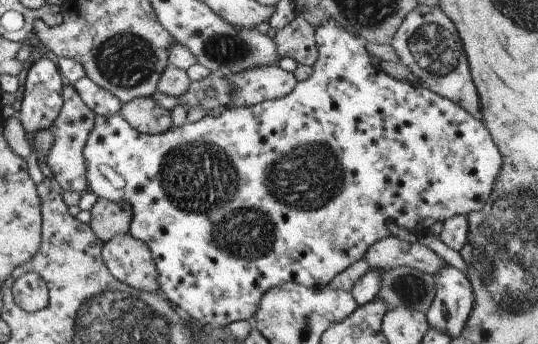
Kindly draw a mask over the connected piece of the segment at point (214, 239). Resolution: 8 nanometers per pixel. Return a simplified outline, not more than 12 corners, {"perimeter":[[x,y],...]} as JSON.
{"perimeter":[[324,18],[281,98],[146,135],[95,115],[201,325],[481,210],[484,124]]}

